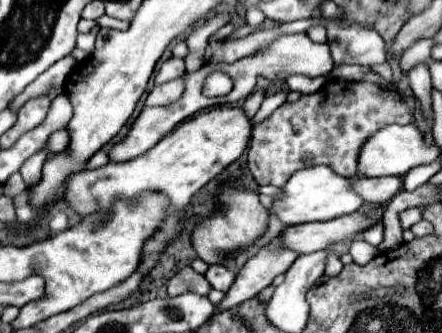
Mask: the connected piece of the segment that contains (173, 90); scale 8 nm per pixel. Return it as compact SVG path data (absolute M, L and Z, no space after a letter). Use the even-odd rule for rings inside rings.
M178 77L178 79L174 79L174 81L168 81L168 83L164 83L164 85L154 87L154 89L148 93L148 97L146 97L146 105L148 105L148 107L170 105L170 103L174 103L174 101L182 95L182 91L184 91L184 81L182 81L182 77Z

